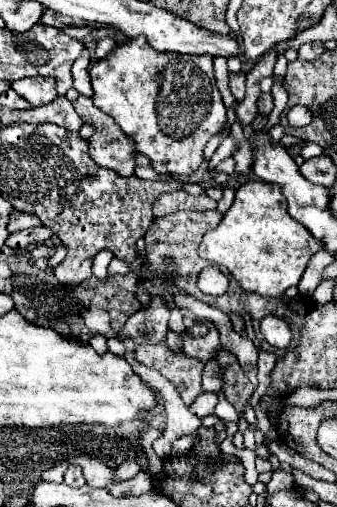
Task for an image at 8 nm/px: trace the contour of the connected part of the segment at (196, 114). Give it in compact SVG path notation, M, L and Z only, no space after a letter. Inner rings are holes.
M133 37L125 43L119 43L105 59L99 59L89 67L93 83L93 103L103 113L111 115L117 125L131 135L139 153L147 155L153 163L153 169L159 173L169 173L173 177L191 175L203 161L203 149L213 135L219 135L227 115L221 101L221 93L215 83L213 57L211 55L177 55L177 53L159 53L149 47L145 37Z

